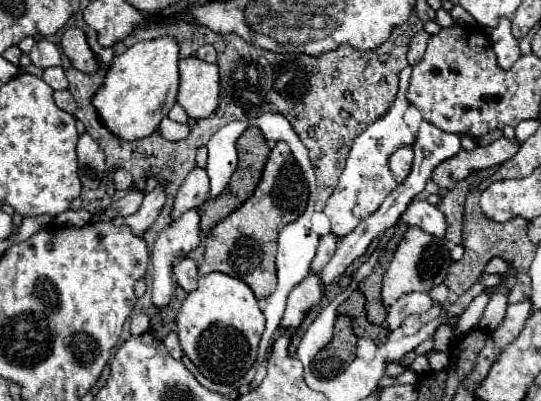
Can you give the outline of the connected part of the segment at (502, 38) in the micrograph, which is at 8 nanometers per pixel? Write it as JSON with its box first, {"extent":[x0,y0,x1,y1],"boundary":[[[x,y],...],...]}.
{"extent":[490,17,520,69],"boundary":[[[502,17],[500,25],[496,29],[492,29],[490,39],[492,39],[492,47],[494,47],[496,55],[498,55],[498,65],[502,69],[510,69],[516,63],[516,59],[520,57],[518,39],[512,35],[510,19]]]}

